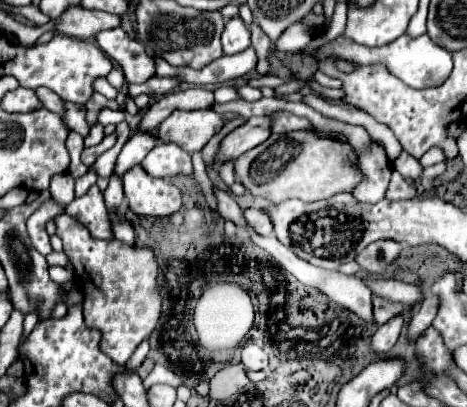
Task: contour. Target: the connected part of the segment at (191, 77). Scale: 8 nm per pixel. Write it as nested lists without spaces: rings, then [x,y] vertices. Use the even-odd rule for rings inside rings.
[[[248,47],[238,55],[222,55],[202,69],[172,67],[164,59],[156,57],[154,77],[170,77],[188,85],[222,85],[250,73],[256,67],[256,63],[258,63],[258,57],[254,47]]]

